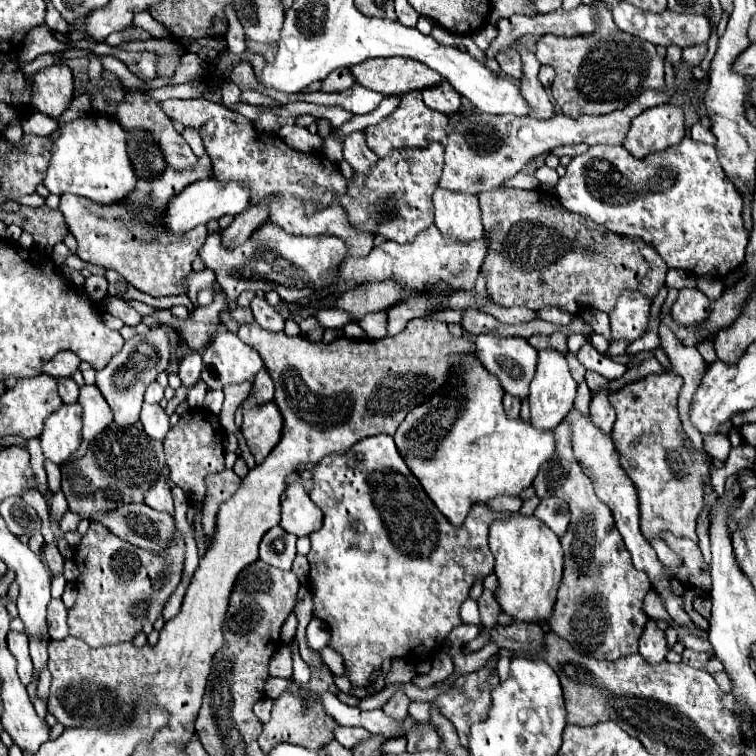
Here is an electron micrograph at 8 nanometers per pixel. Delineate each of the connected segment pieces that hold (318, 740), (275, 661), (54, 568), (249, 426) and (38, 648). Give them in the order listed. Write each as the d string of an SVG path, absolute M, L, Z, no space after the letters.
M305 690L299 694L283 692L277 700L273 700L271 720L263 726L263 732L259 736L259 746L265 754L281 742L293 742L293 744L301 744L309 750L319 750L333 740L333 730L337 726L339 724L333 722L333 718L329 718L329 714L325 714L325 708L321 706L317 692L311 692L311 690Z
M281 646L273 654L273 658L269 662L269 672L271 672L271 676L277 676L277 678L287 678L287 680L291 678L291 674L293 674L293 670L291 670L291 650L287 646Z
M43 546L43 558L51 570L53 576L61 576L63 574L63 556L59 554L57 546Z
M275 402L263 404L253 410L243 410L241 432L255 458L255 464L261 464L267 458L267 454L277 446L281 438L281 428L283 418Z
M31 640L31 658L35 666L35 676L39 676L41 670L47 666L47 642Z

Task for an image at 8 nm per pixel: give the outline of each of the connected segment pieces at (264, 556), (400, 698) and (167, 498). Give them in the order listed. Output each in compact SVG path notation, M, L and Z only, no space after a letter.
M281 526L271 528L261 544L259 544L259 558L279 570L291 570L291 564L295 560L295 536L287 534Z
M399 688L399 690L387 700L387 704L383 706L383 712L401 722L401 720L407 718L407 706L409 706L409 698L407 698L405 692Z
M161 476L145 494L145 504L151 506L153 510L161 510L167 514L173 514L173 498L171 498L171 488L165 480L165 476Z

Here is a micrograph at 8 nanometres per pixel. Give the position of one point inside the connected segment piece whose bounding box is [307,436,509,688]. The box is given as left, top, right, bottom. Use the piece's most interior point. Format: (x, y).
(388, 575)

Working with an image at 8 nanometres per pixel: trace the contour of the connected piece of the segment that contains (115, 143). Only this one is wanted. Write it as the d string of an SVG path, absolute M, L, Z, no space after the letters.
M89 114L63 126L61 136L55 140L51 166L47 168L45 188L51 194L75 194L89 198L91 202L111 206L125 200L135 190L135 174L127 156L125 132L121 126L103 114Z

